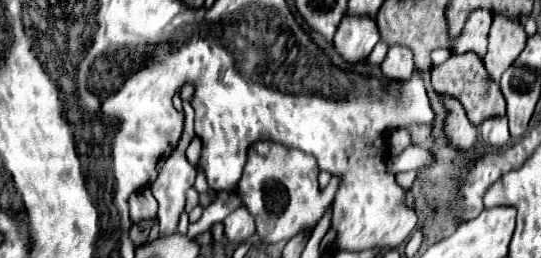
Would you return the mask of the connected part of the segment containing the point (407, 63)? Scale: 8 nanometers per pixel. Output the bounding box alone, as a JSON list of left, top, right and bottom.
[382,45,414,81]

